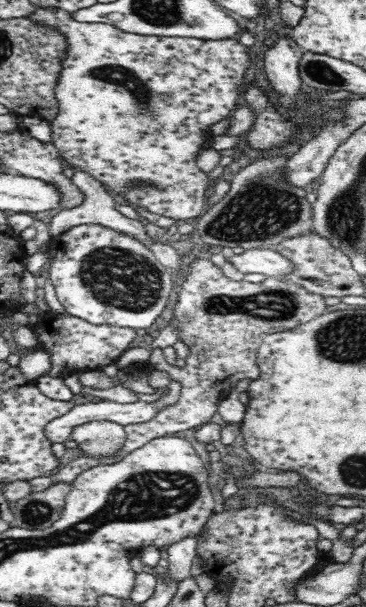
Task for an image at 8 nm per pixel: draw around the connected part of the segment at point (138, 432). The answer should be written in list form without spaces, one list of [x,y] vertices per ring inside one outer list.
[[[191,257],[185,264],[183,275],[185,281],[178,293],[173,324],[179,324],[179,340],[190,349],[190,355],[185,358],[186,366],[179,368],[168,364],[156,348],[148,355],[148,362],[155,370],[168,372],[178,382],[181,389],[178,400],[156,412],[148,422],[126,425],[124,448],[115,457],[77,457],[58,471],[50,473],[54,482],[71,483],[81,472],[101,464],[114,464],[153,438],[210,423],[219,401],[232,392],[236,382],[244,378],[253,381],[260,376],[254,342],[260,342],[262,336],[310,322],[330,310],[320,295],[276,277],[268,277],[260,283],[244,279],[232,281],[211,260]]]

